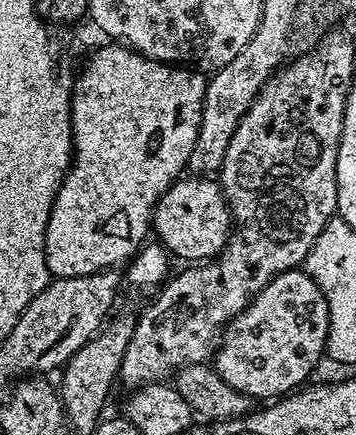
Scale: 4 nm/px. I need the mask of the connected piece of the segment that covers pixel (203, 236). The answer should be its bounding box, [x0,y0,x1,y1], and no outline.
[152,175,231,263]

